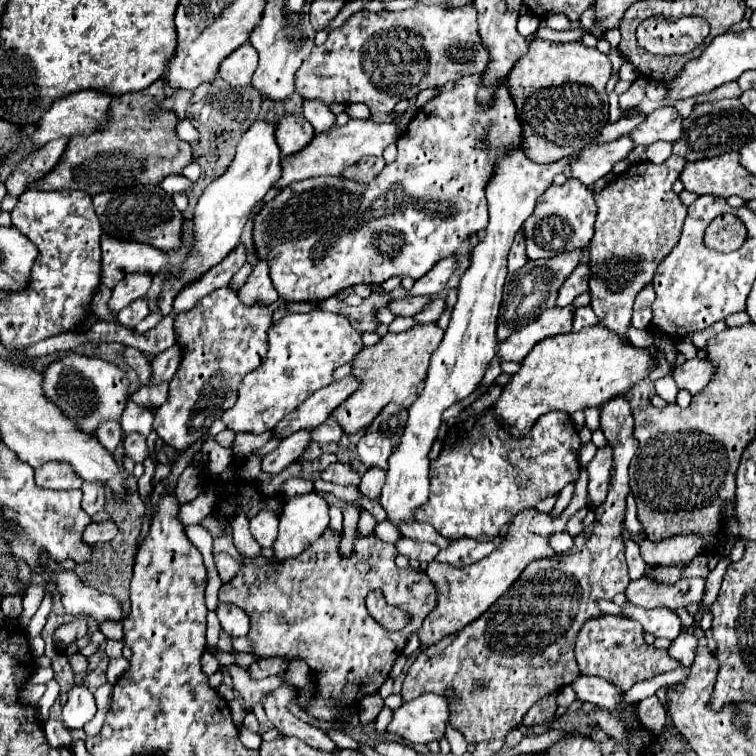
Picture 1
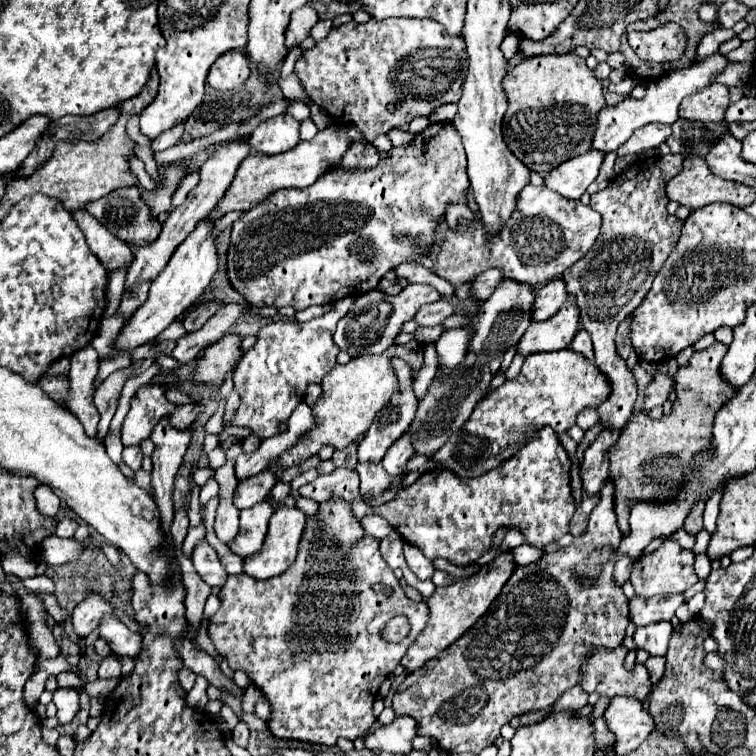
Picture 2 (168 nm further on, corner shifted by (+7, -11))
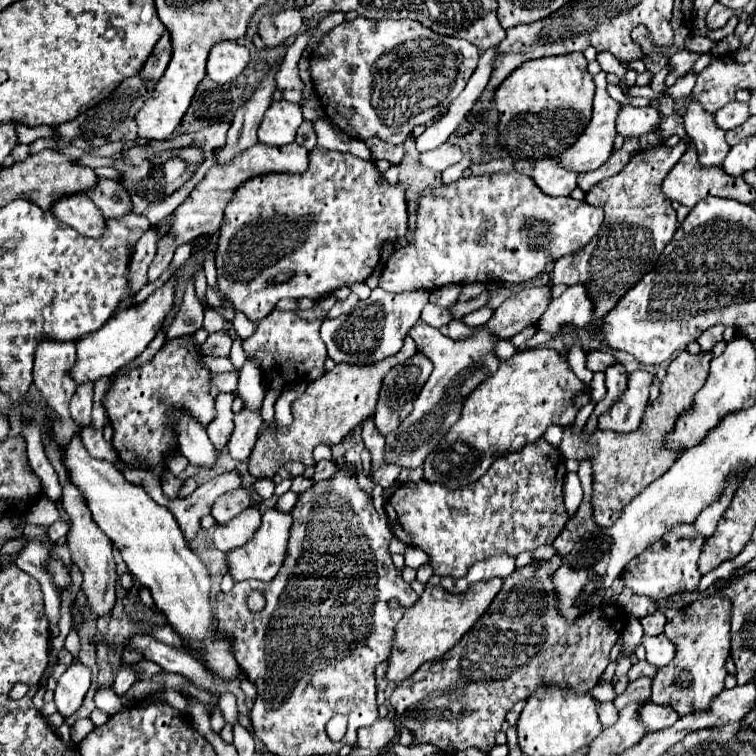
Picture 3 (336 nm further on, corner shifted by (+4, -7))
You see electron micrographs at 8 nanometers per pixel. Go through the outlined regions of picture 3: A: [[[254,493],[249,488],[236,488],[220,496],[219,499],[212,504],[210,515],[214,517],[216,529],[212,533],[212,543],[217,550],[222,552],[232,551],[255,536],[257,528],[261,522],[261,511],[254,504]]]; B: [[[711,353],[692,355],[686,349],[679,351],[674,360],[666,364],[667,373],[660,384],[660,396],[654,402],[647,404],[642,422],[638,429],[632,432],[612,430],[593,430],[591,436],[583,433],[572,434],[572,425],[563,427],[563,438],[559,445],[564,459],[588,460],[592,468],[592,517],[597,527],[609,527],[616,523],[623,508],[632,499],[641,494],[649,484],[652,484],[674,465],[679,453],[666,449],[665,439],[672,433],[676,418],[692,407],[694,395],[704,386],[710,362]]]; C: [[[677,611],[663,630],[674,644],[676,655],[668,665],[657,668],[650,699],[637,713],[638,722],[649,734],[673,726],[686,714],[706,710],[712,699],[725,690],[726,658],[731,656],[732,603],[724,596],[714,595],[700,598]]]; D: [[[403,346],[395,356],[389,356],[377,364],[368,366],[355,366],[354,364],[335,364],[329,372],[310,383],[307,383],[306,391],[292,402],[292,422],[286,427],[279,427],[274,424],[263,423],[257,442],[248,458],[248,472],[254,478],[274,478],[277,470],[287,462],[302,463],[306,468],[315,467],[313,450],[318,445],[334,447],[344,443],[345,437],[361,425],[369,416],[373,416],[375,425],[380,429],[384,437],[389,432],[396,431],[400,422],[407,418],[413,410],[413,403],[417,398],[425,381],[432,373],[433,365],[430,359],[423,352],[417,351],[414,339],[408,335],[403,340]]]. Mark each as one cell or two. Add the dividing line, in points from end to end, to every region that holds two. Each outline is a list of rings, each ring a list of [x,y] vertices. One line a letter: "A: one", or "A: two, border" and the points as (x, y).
A: two, border (253, 504), (244, 508), (224, 523), (216, 524)
B: one
C: two, border (650, 699), (658, 704), (669, 706), (680, 717)
D: two, border (417, 352), (396, 363), (385, 374), (381, 380), (381, 387), (373, 415)

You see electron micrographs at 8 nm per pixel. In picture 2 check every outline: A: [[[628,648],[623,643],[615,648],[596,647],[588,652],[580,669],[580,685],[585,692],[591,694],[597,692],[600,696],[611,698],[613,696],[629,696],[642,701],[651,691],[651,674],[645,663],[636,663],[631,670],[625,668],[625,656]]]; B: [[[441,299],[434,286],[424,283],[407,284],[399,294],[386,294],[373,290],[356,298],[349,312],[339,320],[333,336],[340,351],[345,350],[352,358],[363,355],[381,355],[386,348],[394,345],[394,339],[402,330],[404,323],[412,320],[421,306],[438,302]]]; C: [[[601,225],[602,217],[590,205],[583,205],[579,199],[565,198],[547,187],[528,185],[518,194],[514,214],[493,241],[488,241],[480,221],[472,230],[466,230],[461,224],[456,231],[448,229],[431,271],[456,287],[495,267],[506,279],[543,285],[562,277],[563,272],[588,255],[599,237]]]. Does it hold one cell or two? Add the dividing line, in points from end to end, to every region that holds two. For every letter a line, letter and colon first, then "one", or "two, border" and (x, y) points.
A: one
B: one
C: one

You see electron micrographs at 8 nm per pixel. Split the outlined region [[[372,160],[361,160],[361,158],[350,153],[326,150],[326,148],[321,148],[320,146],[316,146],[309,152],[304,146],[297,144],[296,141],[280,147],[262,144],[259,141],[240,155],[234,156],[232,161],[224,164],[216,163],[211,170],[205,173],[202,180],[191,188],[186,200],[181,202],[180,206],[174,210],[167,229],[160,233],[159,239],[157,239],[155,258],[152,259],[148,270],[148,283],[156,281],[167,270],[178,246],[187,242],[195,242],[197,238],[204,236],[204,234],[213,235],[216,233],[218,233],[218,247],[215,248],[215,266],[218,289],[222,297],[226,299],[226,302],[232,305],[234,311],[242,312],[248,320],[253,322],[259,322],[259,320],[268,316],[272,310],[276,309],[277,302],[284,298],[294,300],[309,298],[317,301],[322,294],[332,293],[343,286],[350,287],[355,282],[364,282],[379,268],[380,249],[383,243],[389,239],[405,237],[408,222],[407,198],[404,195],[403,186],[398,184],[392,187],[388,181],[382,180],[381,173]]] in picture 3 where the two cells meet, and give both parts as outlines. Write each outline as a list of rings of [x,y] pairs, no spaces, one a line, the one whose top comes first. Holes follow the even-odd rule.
[[[260,141],[251,148],[246,149],[240,155],[234,156],[232,161],[219,164],[205,173],[202,180],[198,181],[184,202],[173,212],[173,217],[169,221],[167,229],[159,235],[157,239],[157,250],[155,258],[152,259],[148,270],[148,283],[156,281],[156,279],[167,270],[170,262],[174,257],[174,252],[181,244],[187,242],[195,242],[204,234],[213,235],[219,232],[222,219],[224,219],[224,210],[235,194],[239,184],[251,180],[253,176],[267,175],[275,172],[287,172],[299,174],[307,171],[309,150],[304,148],[296,141],[285,146],[270,146],[262,144]]]
[[[316,146],[308,153],[309,162],[307,171],[293,174],[287,172],[275,172],[267,175],[253,176],[251,180],[239,184],[235,194],[228,202],[224,210],[224,219],[218,232],[218,247],[215,248],[215,266],[217,270],[217,284],[222,297],[232,305],[234,311],[242,312],[248,320],[259,322],[268,316],[272,310],[276,309],[277,302],[284,298],[298,300],[299,298],[309,298],[317,301],[322,294],[334,292],[343,286],[364,282],[369,276],[379,268],[380,249],[385,241],[398,239],[407,234],[408,211],[407,201],[404,195],[404,188],[398,184],[392,187],[388,181],[382,180],[381,173],[371,160],[361,160],[350,153],[326,150]]]

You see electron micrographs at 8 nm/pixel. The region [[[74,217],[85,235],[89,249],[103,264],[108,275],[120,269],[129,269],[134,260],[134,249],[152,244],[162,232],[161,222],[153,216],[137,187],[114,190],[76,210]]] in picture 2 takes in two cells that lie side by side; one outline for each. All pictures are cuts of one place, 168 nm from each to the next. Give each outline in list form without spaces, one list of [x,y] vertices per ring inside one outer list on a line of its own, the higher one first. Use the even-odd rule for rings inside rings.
[[[137,187],[114,190],[99,200],[89,202],[84,208],[113,236],[117,236],[118,239],[135,248],[152,244],[162,232],[161,222],[153,216],[151,208],[148,208],[147,203],[143,201],[142,194]]]
[[[84,207],[76,210],[74,217],[85,235],[89,249],[103,264],[108,275],[120,269],[130,268],[135,255],[134,246],[113,236],[92,215],[89,215]]]

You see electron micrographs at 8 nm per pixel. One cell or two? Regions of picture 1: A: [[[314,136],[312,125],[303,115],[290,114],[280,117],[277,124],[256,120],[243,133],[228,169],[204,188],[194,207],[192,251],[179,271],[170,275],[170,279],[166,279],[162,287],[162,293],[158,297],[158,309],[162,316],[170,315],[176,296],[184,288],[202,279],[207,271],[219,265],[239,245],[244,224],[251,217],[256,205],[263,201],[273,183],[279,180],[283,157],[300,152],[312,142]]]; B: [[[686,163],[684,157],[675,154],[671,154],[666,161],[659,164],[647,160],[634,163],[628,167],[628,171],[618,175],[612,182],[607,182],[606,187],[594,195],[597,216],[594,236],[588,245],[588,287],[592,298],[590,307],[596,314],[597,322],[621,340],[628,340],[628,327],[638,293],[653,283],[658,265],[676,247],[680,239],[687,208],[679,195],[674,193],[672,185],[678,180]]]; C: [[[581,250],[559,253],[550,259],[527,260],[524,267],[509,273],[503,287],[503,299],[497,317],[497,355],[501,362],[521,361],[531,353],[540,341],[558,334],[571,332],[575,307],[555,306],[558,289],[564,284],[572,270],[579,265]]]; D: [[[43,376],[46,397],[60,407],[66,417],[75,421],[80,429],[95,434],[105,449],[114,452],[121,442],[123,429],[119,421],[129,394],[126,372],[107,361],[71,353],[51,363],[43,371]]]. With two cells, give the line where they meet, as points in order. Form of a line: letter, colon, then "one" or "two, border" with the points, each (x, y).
A: two, border (276, 124), (274, 132), (275, 141), (282, 157)
B: one
C: two, border (555, 306), (546, 308), (499, 344)
D: two, border (118, 422), (116, 420), (103, 420), (95, 428), (95, 433)

